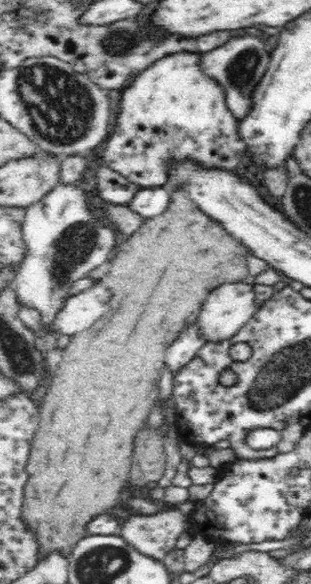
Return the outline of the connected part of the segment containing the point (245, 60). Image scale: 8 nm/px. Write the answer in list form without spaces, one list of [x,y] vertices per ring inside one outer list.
[[[241,36],[241,38],[231,38],[225,46],[207,52],[207,60],[205,62],[201,60],[203,71],[211,77],[215,77],[225,87],[226,104],[229,105],[231,113],[234,114],[238,122],[243,121],[249,112],[251,94],[267,70],[271,51],[271,46],[265,46],[259,38]]]

